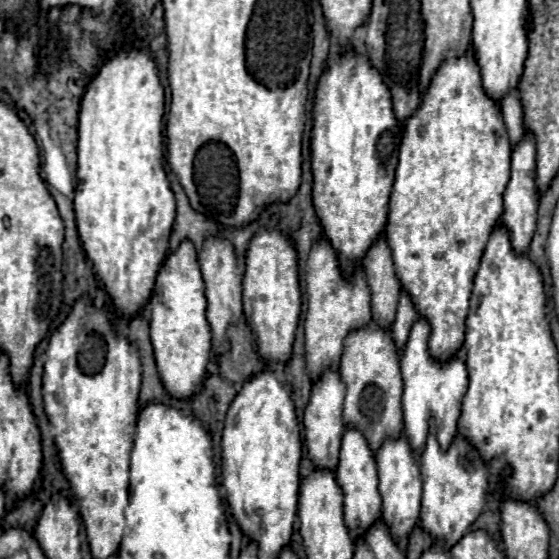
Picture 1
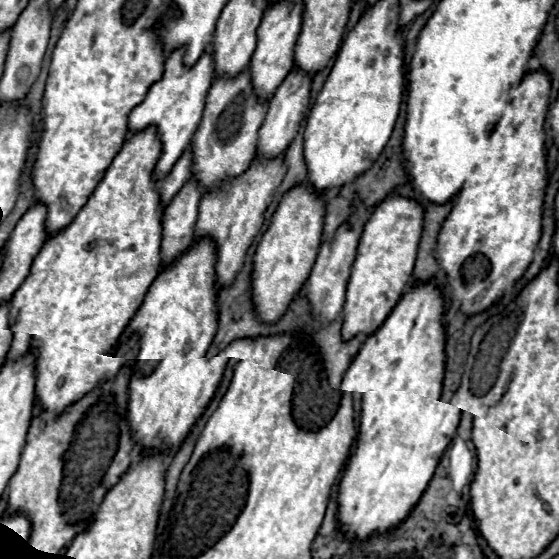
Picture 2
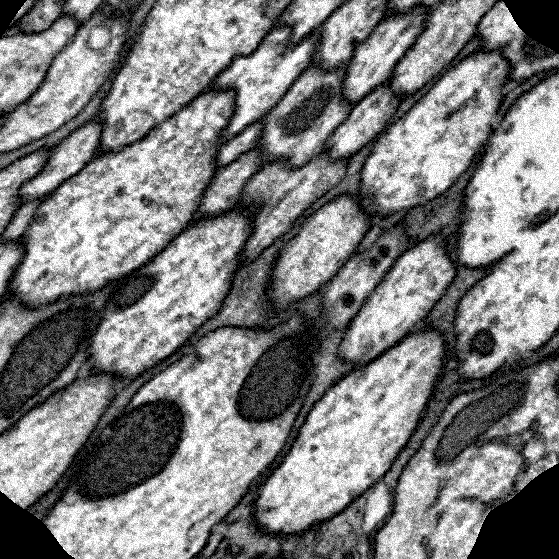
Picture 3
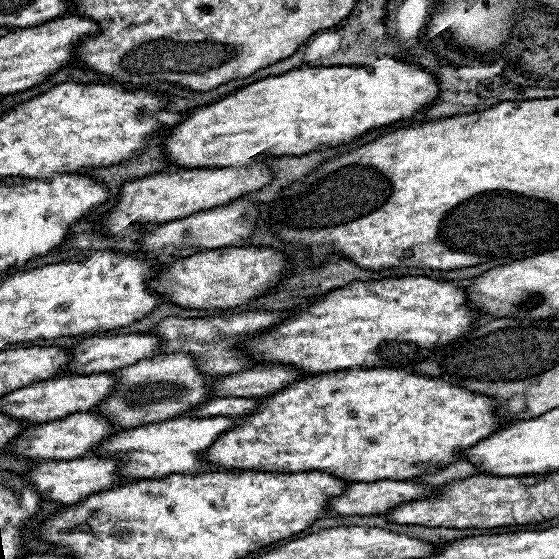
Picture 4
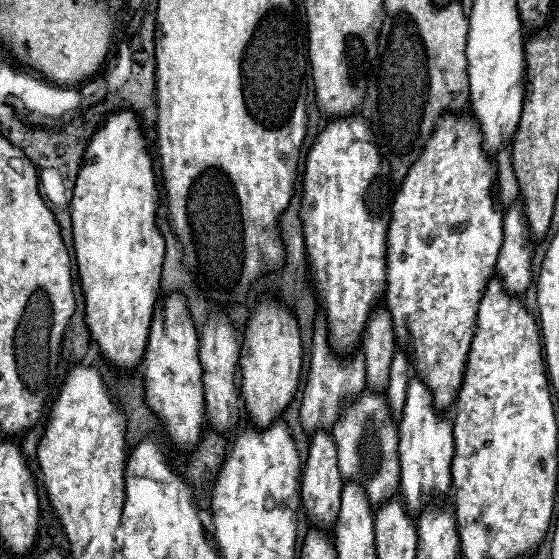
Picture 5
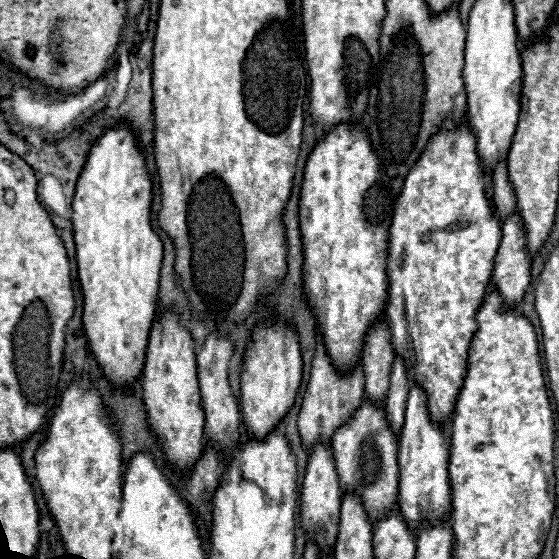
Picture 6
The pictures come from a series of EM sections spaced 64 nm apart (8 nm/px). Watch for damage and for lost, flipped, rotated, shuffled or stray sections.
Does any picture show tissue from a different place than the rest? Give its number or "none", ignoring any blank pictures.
none

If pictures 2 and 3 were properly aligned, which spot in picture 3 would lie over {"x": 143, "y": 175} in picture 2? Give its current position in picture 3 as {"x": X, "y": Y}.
{"x": 199, "y": 140}

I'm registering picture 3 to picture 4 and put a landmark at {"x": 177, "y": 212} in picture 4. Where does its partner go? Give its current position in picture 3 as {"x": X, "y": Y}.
{"x": 405, "y": 263}

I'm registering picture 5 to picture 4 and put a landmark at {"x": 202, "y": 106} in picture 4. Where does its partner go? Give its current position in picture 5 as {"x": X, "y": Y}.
{"x": 89, "y": 312}

